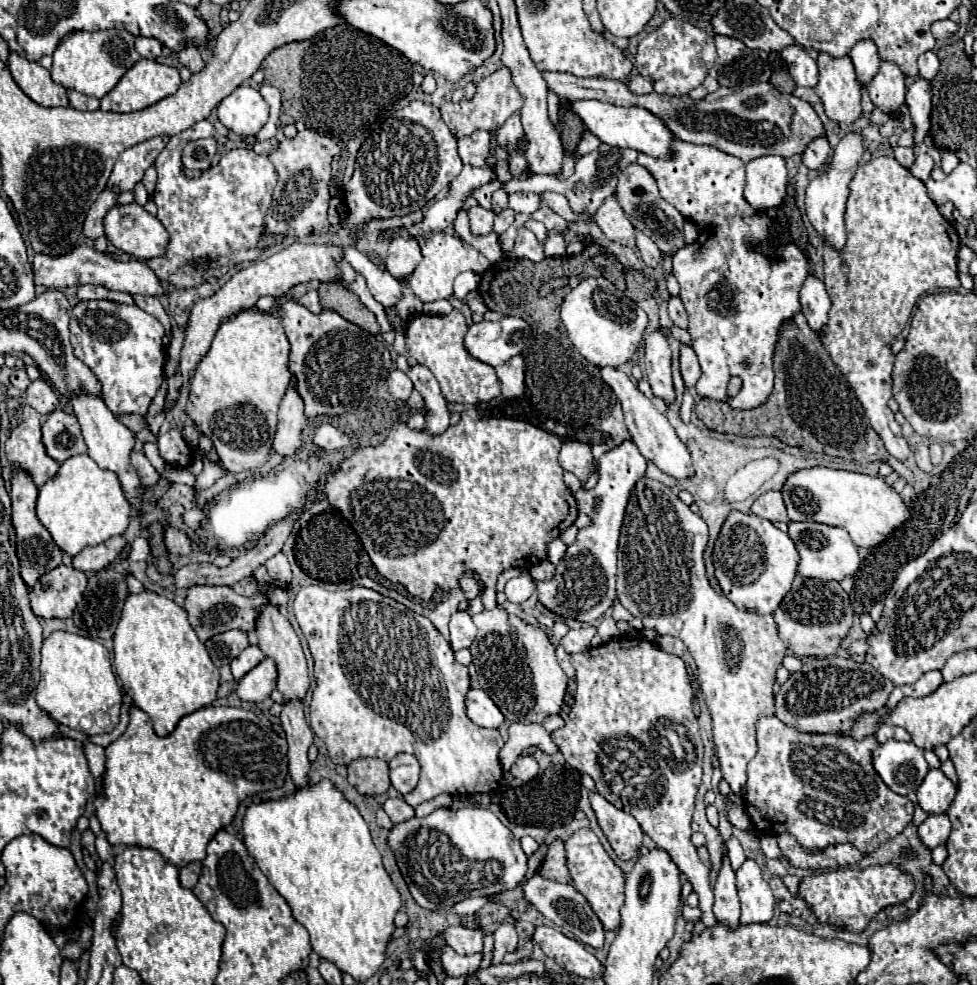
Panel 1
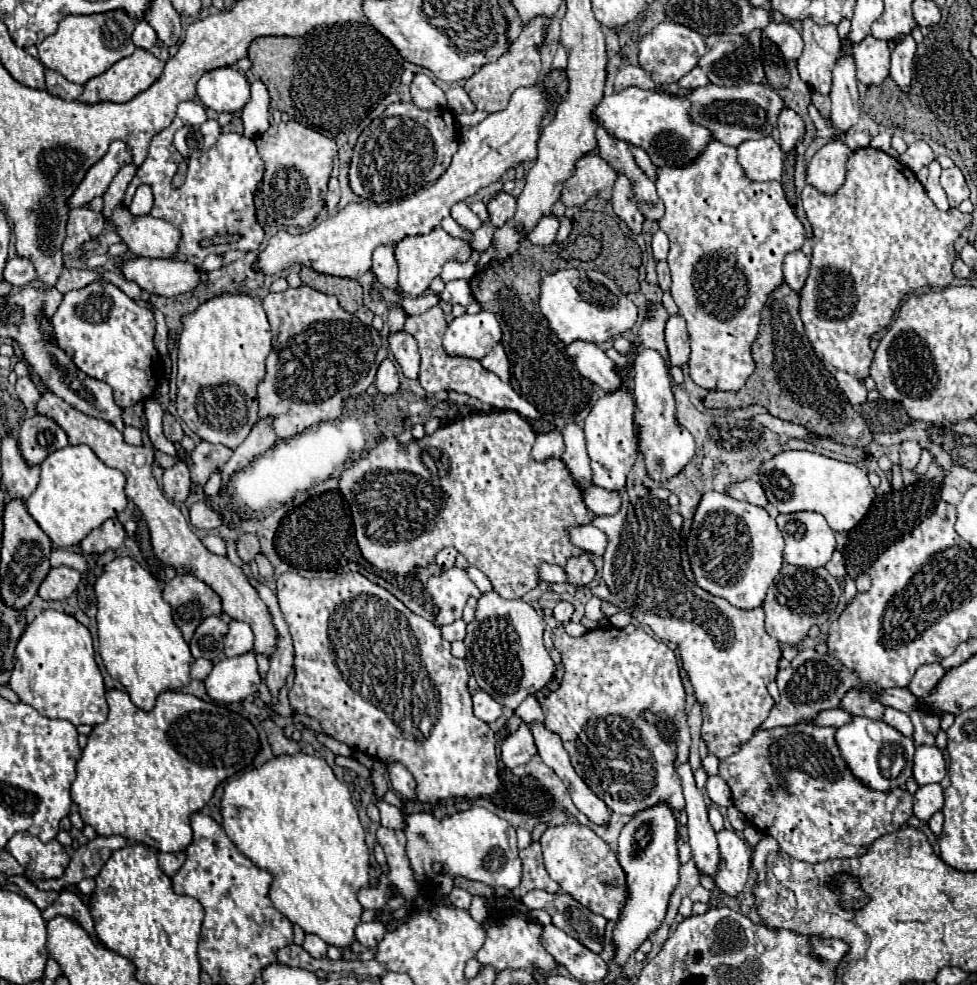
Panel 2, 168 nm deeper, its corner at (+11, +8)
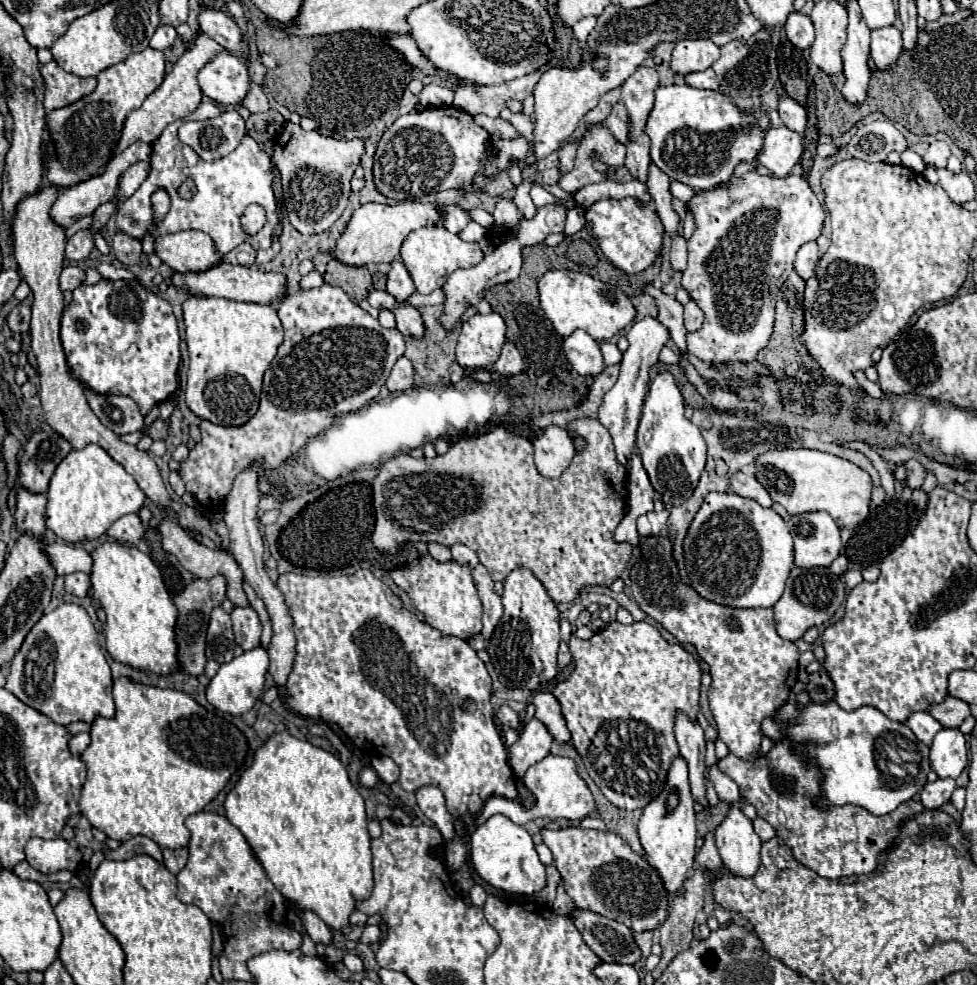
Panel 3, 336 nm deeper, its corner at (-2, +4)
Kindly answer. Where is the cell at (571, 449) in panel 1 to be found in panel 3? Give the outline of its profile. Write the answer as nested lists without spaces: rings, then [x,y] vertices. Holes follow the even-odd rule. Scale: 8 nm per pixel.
[[[546,427],[542,435],[534,439],[534,461],[536,469],[544,477],[560,477],[574,457],[572,437],[566,429]]]

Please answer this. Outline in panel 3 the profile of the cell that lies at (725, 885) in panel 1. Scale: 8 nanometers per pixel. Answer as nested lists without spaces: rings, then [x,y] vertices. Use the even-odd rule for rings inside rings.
[[[678,713],[676,725],[674,725],[676,741],[680,747],[680,755],[688,763],[688,775],[690,775],[690,791],[696,803],[704,807],[704,811],[710,811],[710,803],[706,797],[706,765],[704,765],[704,753],[706,753],[706,741],[704,731],[698,725],[698,721],[690,721],[686,715]]]

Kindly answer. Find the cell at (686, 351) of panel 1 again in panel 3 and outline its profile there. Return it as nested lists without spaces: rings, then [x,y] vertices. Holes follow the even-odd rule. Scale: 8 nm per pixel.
[[[694,301],[684,305],[684,327],[686,327],[686,333],[698,331],[702,327],[702,321],[704,321],[704,313]]]

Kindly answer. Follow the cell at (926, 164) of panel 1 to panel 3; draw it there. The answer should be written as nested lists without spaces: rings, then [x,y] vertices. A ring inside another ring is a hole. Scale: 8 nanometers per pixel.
[[[934,141],[934,143],[928,147],[926,155],[924,155],[924,163],[926,163],[926,167],[946,167],[948,157],[950,157],[950,147],[948,147],[948,143],[944,143],[944,141]]]

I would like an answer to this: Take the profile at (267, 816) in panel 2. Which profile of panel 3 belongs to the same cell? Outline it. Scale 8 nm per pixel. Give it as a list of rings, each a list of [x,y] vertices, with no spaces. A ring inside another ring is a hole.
[[[276,733],[272,735],[254,755],[254,763],[250,769],[246,769],[240,775],[240,781],[234,785],[234,789],[228,793],[226,801],[224,801],[224,809],[226,809],[226,817],[228,821],[238,827],[242,831],[242,835],[246,837],[248,845],[252,847],[256,859],[262,863],[268,879],[274,883],[274,887],[288,899],[292,901],[298,909],[302,911],[312,911],[316,913],[326,925],[330,925],[330,929],[340,931],[340,933],[350,933],[352,925],[350,925],[350,915],[356,911],[356,903],[366,899],[372,893],[372,851],[370,851],[370,833],[368,833],[368,819],[366,819],[366,809],[364,809],[364,799],[362,795],[356,791],[356,787],[350,783],[346,767],[340,763],[338,757],[334,757],[332,753],[314,747],[308,741],[300,741],[288,733]]]

